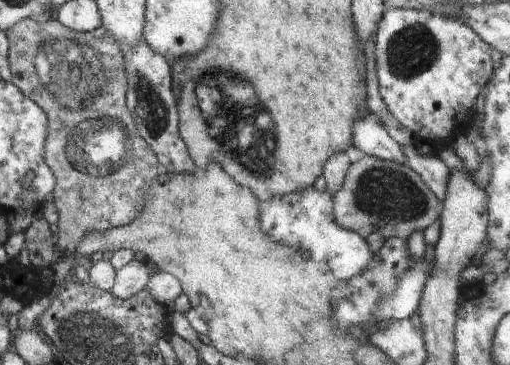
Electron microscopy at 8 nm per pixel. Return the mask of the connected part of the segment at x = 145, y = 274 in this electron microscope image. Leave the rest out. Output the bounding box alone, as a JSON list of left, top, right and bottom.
[109,260,150,300]

